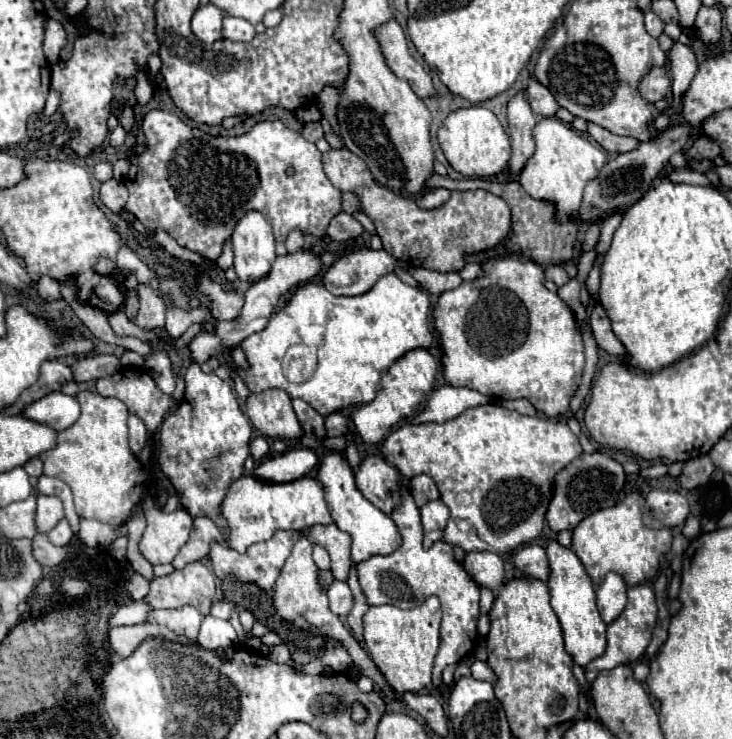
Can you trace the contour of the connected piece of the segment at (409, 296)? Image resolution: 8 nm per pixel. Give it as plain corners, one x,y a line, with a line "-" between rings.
387,273
367,293
357,297
335,297
323,285
305,283
297,287
293,299
285,307
271,315
269,325
263,331
253,333
241,343
251,367
249,371
239,369
239,373
249,391
261,393
279,387
287,391
289,397
307,401
321,417
327,417
329,413
347,411
373,401
373,397
377,397
377,389
381,389
381,377
389,371
389,365
393,365
397,357
403,357
409,349
429,349
431,345
433,333
429,293
405,285
395,273

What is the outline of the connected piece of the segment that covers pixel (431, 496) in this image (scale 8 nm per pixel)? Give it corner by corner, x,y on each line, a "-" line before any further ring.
417,475
417,477
413,477
413,479
411,479
411,485
409,485
409,491
411,491
417,507
423,507
425,503
439,499
439,489
437,489
437,485
433,483
433,479
427,477
427,475

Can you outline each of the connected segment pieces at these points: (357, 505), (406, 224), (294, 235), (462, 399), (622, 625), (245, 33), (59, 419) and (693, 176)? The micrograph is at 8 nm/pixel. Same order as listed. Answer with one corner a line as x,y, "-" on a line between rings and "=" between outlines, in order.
343,453
325,455
317,469
317,479
325,487
325,497
331,507
335,525
341,531
351,535
351,563
353,565
359,565
361,561
367,561
373,555
389,555
401,547
403,539
397,529
397,523
389,515
381,513
373,503
365,501
365,497
361,497
359,489
355,487
353,471
351,471
347,459
343,457
=
349,149
323,153
323,167
337,189
359,195
363,211
377,227
377,235
383,241
383,249
395,259
403,259
409,265
427,267
441,273
459,273
465,267
465,261
461,261
461,257
453,257
453,249
445,249
445,241
449,241
449,245
457,245
459,251
467,255
495,247
509,233
509,207
501,197
495,197
489,191
453,191
451,199
443,205
435,209
421,209
413,199
401,197
373,181
373,175
367,169
367,165
=
299,229
291,231
291,233
287,235
287,239
285,239
285,245
287,245
287,251
297,251
297,249
301,249
301,247
305,245
303,231
299,231
=
443,385
429,395
427,407
423,413
419,413
415,417
415,423
427,423
427,421
445,423
445,421
461,415
465,409
473,409
477,405
487,405
489,401
491,401
489,397
485,397
477,391
471,391
467,387
=
635,585
631,589
627,589
627,605
625,611
611,623
607,625
607,651
589,663
587,667
586,685
588,687
589,698
592,702
591,687
594,679
597,677
599,671
603,669
613,669
617,665
623,663
635,663
647,649
647,645
651,643
651,631
657,625
657,603
655,603
655,593
651,585
=
225,17
223,19
223,37
231,41
251,41
255,37
255,27
239,17
=
63,391
49,393
41,401
35,401
23,411
23,417
29,417
37,423
45,423
57,431
71,427
81,415
81,407
73,395
65,395
=
677,169
677,171
673,171
671,175
669,175
669,179
671,181
675,181
675,183
691,183
691,185
711,185
709,183
709,179
703,175
703,173
699,173
699,171
693,171
693,169

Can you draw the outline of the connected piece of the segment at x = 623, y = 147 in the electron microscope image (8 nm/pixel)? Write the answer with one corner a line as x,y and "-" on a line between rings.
587,123
587,133
591,139
595,139
605,151
611,151
611,153
627,153
627,151
633,151
639,141
635,141
633,137
619,137
619,135
613,135
609,133
607,129
599,127
599,125
593,125
593,123

